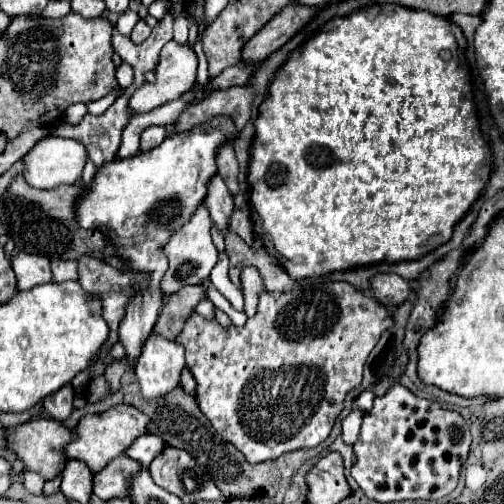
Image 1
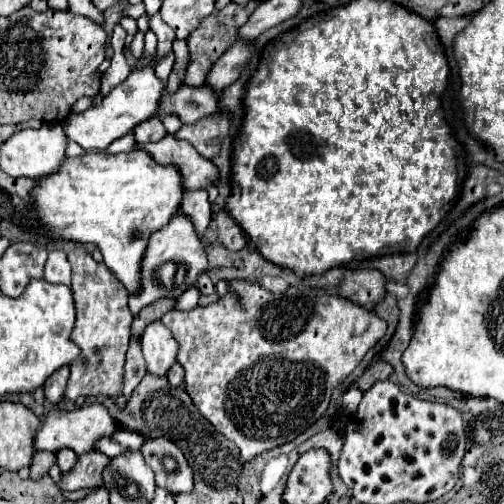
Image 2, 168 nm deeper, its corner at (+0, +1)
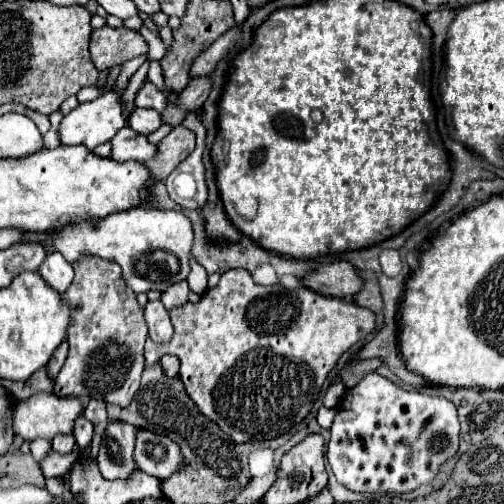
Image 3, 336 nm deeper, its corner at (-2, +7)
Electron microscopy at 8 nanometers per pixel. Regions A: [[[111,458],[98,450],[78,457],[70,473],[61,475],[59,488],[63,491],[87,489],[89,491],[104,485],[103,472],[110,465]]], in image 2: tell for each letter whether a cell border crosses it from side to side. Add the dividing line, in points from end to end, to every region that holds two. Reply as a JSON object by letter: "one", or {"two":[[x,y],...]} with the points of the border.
{"A":"one"}

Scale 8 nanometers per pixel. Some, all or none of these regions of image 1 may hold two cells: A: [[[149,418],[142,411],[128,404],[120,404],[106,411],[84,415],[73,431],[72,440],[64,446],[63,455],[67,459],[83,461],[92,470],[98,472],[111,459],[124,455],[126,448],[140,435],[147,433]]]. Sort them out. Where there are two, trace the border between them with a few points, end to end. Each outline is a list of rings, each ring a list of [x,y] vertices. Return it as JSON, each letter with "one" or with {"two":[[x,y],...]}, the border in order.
{"A":"one"}

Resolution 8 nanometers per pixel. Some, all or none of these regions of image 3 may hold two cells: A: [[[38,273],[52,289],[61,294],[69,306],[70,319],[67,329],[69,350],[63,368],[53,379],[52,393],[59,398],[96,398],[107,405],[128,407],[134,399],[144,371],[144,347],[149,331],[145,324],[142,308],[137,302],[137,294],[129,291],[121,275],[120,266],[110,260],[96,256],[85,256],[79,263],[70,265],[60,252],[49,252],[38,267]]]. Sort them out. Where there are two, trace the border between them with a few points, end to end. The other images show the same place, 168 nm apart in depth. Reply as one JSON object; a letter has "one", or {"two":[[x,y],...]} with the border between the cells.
{"A":{"two":[[73,265],[73,278],[63,294]]}}

